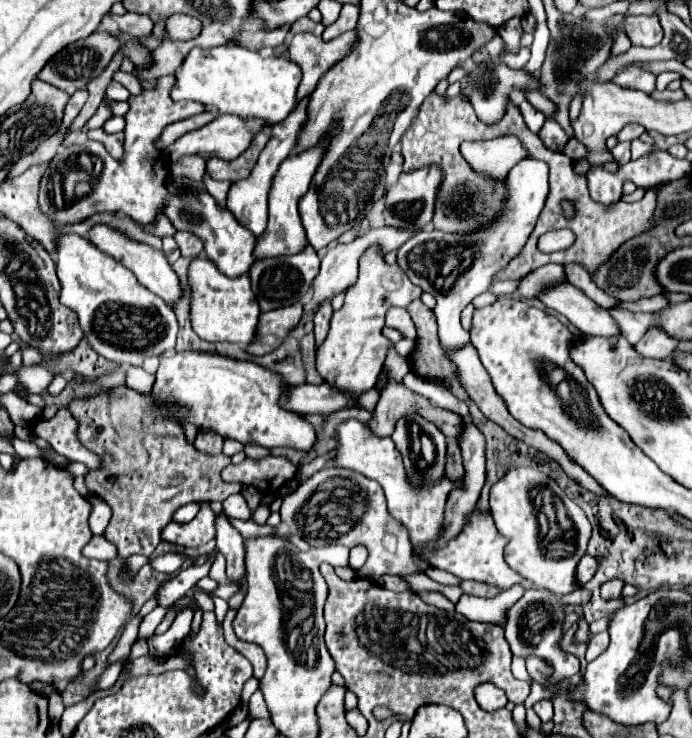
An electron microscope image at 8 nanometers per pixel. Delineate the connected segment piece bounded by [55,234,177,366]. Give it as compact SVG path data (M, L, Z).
M77 234L57 236L55 250L61 302L79 316L85 338L99 356L125 366L141 366L145 358L175 348L177 318L171 306L141 286L123 264Z

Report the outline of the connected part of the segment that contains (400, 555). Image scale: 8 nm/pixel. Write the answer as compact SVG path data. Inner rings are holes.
M325 468L315 476L303 480L297 490L283 498L281 520L289 534L301 536L311 546L343 544L347 548L365 546L369 558L359 570L359 576L379 580L385 574L407 576L423 572L413 562L411 544L407 540L407 530L403 524L391 520L383 500L383 490L373 480L363 478L357 472L343 468Z

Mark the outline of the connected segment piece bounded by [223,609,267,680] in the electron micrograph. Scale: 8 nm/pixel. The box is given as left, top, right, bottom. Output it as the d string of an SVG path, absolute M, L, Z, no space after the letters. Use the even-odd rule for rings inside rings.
M229 609L225 616L225 620L223 620L225 640L227 640L229 646L233 646L235 650L239 650L239 652L253 664L253 668L255 668L255 674L253 674L253 676L255 676L257 680L261 680L263 674L265 674L265 668L267 668L267 656L265 656L265 652L263 652L257 644L247 644L247 642L243 642L243 640L239 640L239 638L235 636L232 622L236 613L236 610Z

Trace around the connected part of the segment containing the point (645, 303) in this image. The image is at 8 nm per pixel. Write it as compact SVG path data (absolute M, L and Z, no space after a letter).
M659 294L659 296L653 296L653 298L643 298L643 300L637 300L637 302L623 302L619 304L619 308L627 308L627 310L633 310L633 312L655 312L655 310L663 310L665 306L669 304L667 296Z

